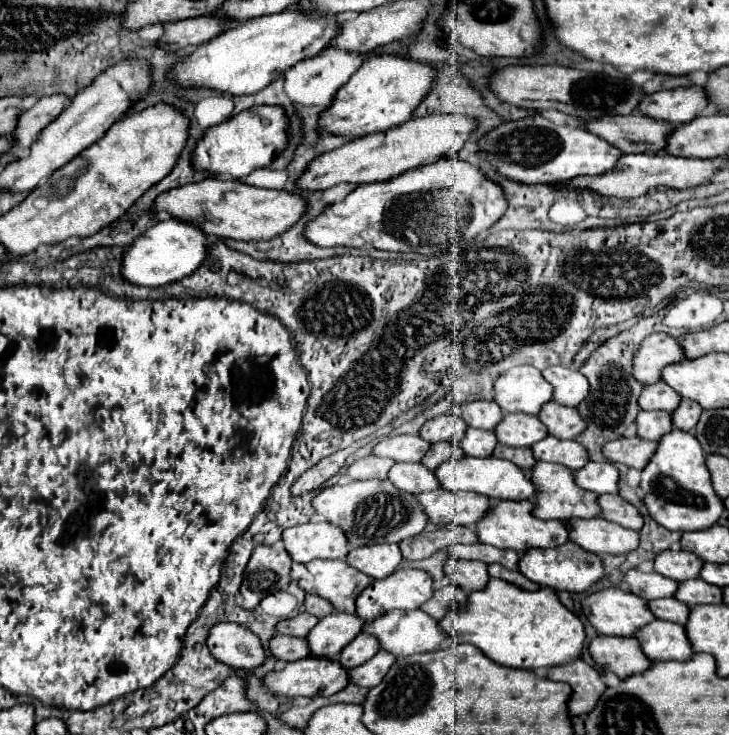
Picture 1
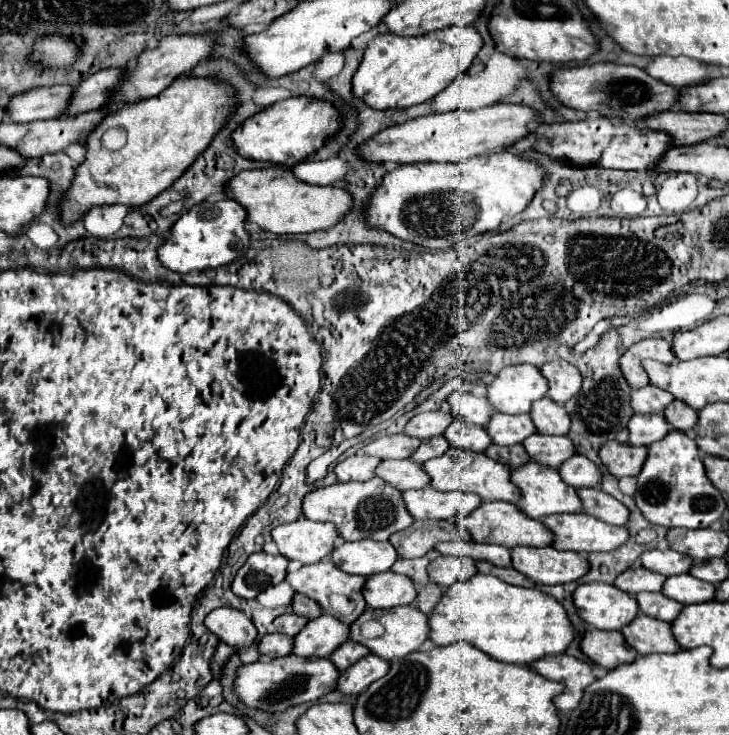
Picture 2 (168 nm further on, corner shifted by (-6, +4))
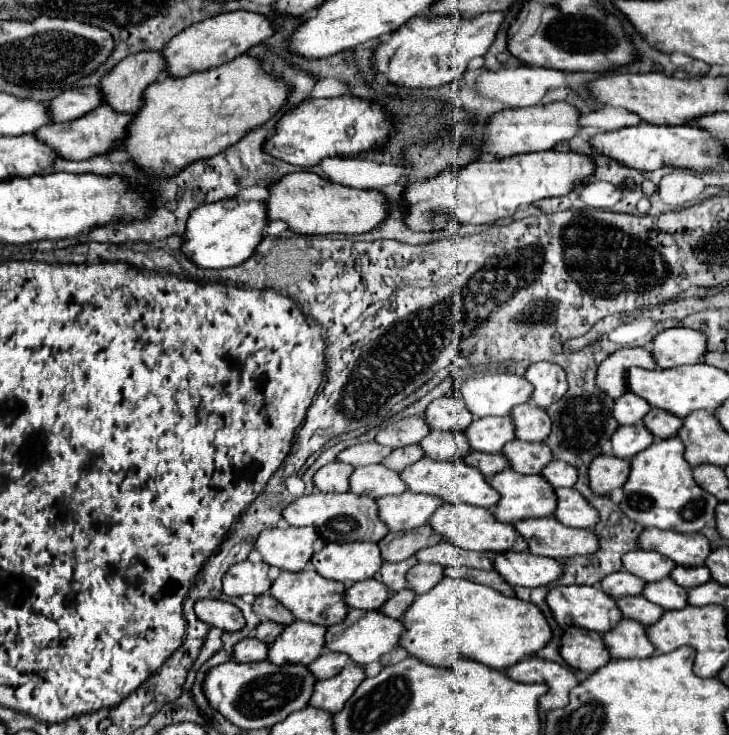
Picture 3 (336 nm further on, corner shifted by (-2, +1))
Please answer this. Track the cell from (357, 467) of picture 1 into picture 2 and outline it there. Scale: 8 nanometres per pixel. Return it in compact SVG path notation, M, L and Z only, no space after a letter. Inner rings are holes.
M357 453L345 461L341 461L337 467L335 467L335 473L337 473L337 479L347 483L347 481L367 481L371 477L375 477L375 469L381 461L371 457L371 455L365 455L365 453Z

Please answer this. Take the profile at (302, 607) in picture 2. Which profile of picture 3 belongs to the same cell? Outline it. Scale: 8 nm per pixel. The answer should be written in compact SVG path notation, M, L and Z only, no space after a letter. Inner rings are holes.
M261 594L255 598L253 602L253 612L259 618L277 622L277 624L291 624L295 618L291 618L291 614L287 614L287 610L283 610L283 606L279 606L269 594Z

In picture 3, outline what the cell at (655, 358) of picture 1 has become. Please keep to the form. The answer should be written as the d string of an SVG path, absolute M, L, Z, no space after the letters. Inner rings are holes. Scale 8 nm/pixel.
M621 348L621 350L613 352L599 364L597 378L595 378L597 388L601 388L611 398L619 398L627 390L625 374L631 366L639 366L639 368L647 368L647 370L655 368L651 352L647 352L643 348Z

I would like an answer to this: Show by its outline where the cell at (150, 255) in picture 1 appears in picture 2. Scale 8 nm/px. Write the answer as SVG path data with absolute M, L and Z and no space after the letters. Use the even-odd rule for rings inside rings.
M229 199L203 201L195 205L187 215L181 215L169 229L169 237L159 245L157 255L165 269L175 273L191 273L203 269L215 269L235 261L247 251L249 233L245 231L245 211L241 205Z

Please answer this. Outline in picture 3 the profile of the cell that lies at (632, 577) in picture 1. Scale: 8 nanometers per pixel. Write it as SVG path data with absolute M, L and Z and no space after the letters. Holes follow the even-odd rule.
M627 570L615 572L615 574L607 574L607 578L603 578L599 582L601 590L611 596L611 598L623 598L623 596L635 596L643 590L645 582L641 578L635 578L633 574L629 574Z

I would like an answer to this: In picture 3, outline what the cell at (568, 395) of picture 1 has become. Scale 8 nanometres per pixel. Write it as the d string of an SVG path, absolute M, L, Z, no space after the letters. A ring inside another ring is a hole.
M535 362L527 368L525 380L533 386L531 402L539 408L547 408L559 402L567 392L567 376L561 366L551 362Z

